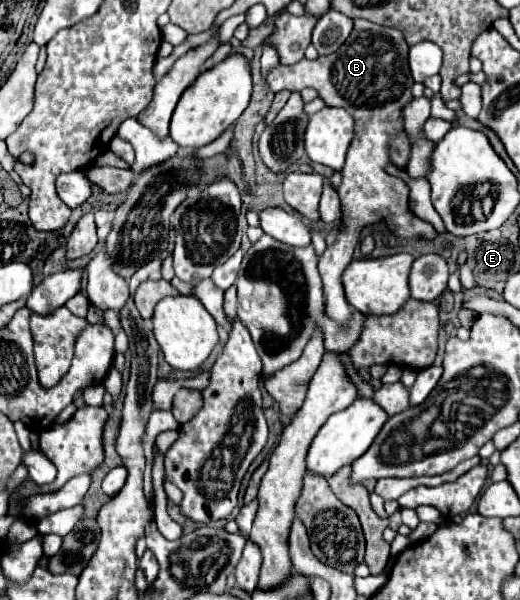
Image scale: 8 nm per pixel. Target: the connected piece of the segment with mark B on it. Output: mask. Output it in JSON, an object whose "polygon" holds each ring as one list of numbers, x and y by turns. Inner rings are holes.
{"polygon":[[354,19,354,29,352,29,350,37,344,41,344,45,336,53,330,53,326,57,318,57,318,59,312,59,312,61,304,57,304,59,300,59,294,65,274,67,268,73,266,81,268,81,268,85,270,85,270,89,274,93,282,91,282,89,302,91,304,87,312,87,312,89,318,91,318,95,324,99,326,105,330,105,330,107,344,107,346,111,350,111,350,115,356,121,356,127,354,127,356,133,354,133,352,145,348,149,346,165,342,169,342,183,338,187,338,193,340,193,340,199,342,199,342,213,344,213,342,221,344,221,344,229,342,229,338,241,332,247,328,247,326,253,318,261,320,277,322,277,322,283,324,283,326,315,332,321,336,321,340,325,346,325,352,319,352,307,348,305,346,295,344,295,342,273,346,271,346,267,352,261,352,253,356,249,358,235,360,235,362,227,366,227,370,223,376,223,380,219,386,219,388,229,394,231,400,237,416,237,416,235,420,235,420,237,426,237,426,239,434,239,434,235,436,235,434,227,428,221,422,221,420,217,416,217,408,209,408,191,410,189,408,189,406,181,402,177,392,177,390,173,386,173,386,167,392,165,392,159,390,159,390,141,404,131,404,115,402,115,402,111,414,99,412,97,414,79,412,79,410,67,408,67,408,43,406,43,404,35,398,29,382,27,382,25,370,23,366,19]]}

